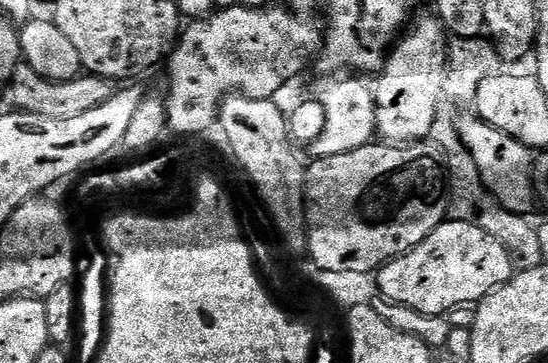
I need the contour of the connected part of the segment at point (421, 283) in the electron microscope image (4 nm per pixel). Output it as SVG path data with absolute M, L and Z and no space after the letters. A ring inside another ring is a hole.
M444 221L411 251L386 263L377 272L379 291L388 303L417 309L417 313L447 315L454 307L478 304L513 278L513 260L507 246L465 221Z

